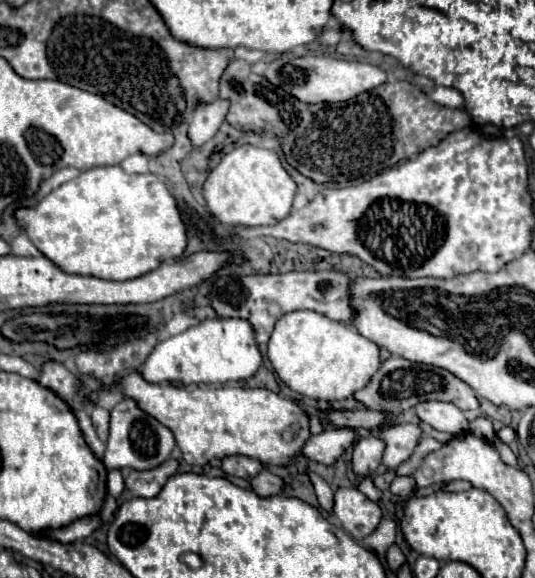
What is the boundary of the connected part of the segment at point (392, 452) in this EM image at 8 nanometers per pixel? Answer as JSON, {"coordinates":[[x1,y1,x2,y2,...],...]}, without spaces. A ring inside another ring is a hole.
{"coordinates":[[411,423,393,425,389,429,383,429,379,437,383,437,387,443,387,449,383,455,383,465,389,469,397,469,399,463,407,461,409,455,413,453,413,447,421,437,421,427,411,425]]}

